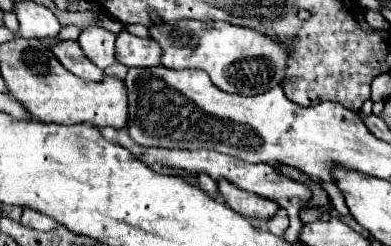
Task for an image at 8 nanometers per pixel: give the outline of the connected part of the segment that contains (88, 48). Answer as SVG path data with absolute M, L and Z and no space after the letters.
M85 27L79 35L79 45L83 53L101 69L107 69L116 62L116 34L101 27Z

